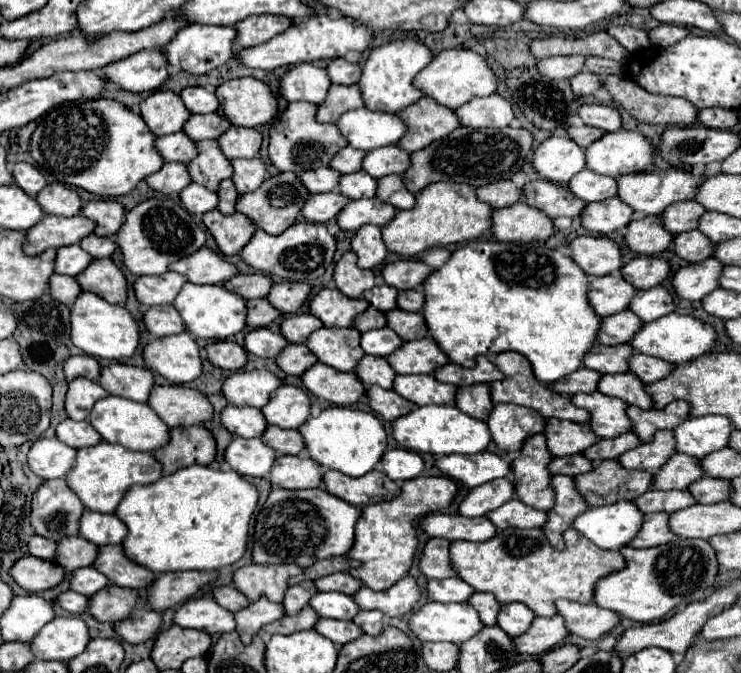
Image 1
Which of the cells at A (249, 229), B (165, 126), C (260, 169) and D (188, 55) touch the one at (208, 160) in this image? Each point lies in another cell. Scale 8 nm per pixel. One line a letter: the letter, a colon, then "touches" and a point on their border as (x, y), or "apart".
A: apart
B: apart
C: touches (233, 169)
D: apart

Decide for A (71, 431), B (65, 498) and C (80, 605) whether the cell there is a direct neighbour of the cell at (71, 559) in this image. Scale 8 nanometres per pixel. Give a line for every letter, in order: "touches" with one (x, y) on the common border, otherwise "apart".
A: apart
B: touches (67, 537)
C: apart

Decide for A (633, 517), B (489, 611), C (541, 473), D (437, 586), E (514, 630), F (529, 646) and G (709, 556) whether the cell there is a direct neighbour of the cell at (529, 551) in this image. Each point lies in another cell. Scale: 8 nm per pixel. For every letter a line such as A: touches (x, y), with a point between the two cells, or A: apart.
A: touches (592, 541)
B: touches (490, 593)
C: apart
D: touches (467, 582)
E: touches (522, 603)
F: touches (546, 616)
G: touches (608, 574)

